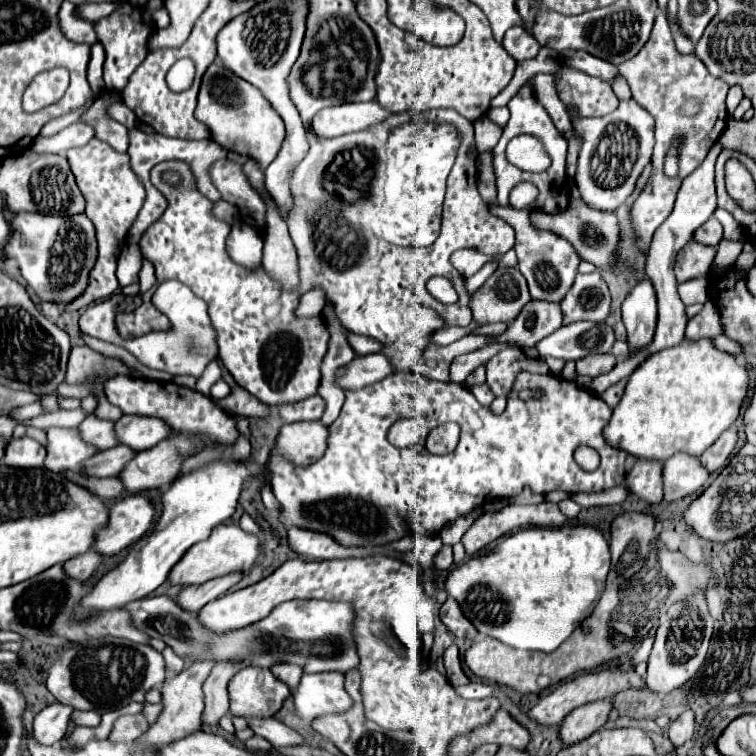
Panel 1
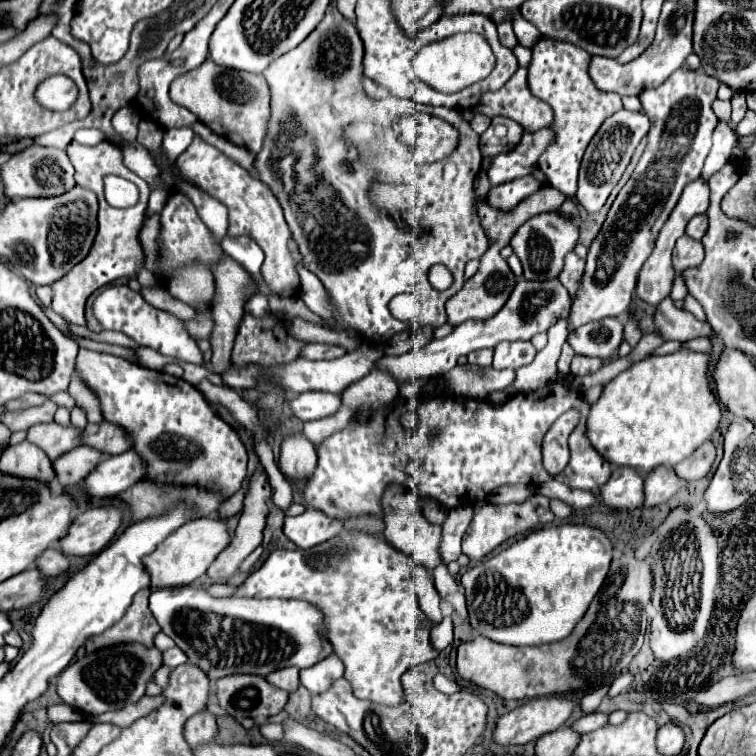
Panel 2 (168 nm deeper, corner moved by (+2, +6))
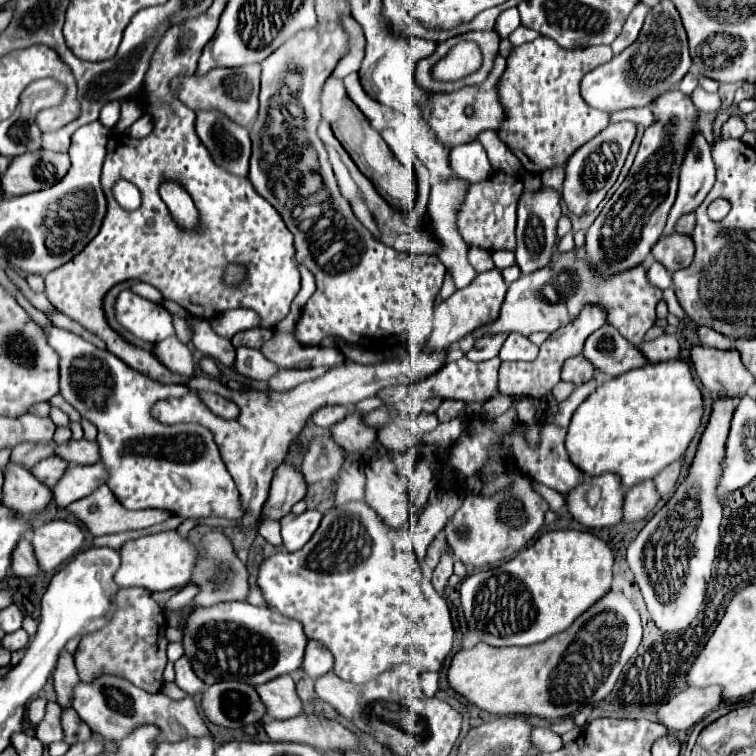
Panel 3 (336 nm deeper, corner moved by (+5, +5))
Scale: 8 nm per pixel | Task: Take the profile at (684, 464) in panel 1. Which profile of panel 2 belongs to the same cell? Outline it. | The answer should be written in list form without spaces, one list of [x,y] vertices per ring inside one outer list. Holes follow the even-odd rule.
[[[660,465],[660,467],[656,467],[654,471],[650,471],[646,475],[646,481],[644,481],[644,505],[646,507],[660,505],[660,503],[668,501],[670,497],[674,497],[686,485],[688,483],[676,475],[674,467]]]

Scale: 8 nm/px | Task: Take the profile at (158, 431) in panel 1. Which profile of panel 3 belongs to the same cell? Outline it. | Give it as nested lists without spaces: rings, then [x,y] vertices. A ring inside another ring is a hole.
[[[85,438],[83,440],[69,440],[61,446],[57,446],[55,454],[69,464],[97,464],[99,462],[97,442],[89,442]]]

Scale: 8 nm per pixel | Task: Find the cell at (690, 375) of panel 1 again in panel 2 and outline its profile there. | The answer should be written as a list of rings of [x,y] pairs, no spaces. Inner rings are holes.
[[[680,349],[670,355],[652,355],[634,363],[630,369],[614,377],[602,397],[592,405],[588,415],[588,437],[598,453],[614,465],[634,467],[642,475],[650,473],[658,465],[676,465],[690,457],[704,441],[712,437],[722,421],[722,405],[712,391],[710,381],[712,359],[708,353],[692,349]]]

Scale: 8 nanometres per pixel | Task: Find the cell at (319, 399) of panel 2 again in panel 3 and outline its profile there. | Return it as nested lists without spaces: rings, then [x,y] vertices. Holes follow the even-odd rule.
[[[325,406],[325,408],[317,410],[311,420],[313,420],[317,426],[331,428],[333,424],[341,422],[343,418],[347,418],[349,414],[351,414],[351,410],[349,410],[347,406]]]

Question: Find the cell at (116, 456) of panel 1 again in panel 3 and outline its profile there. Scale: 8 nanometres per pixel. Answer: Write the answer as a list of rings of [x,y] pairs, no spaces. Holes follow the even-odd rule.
[[[51,456],[51,458],[43,458],[39,464],[35,464],[31,468],[31,472],[39,482],[53,488],[57,484],[57,478],[61,478],[61,474],[65,472],[65,468],[67,468],[65,460],[57,458],[57,456]]]

